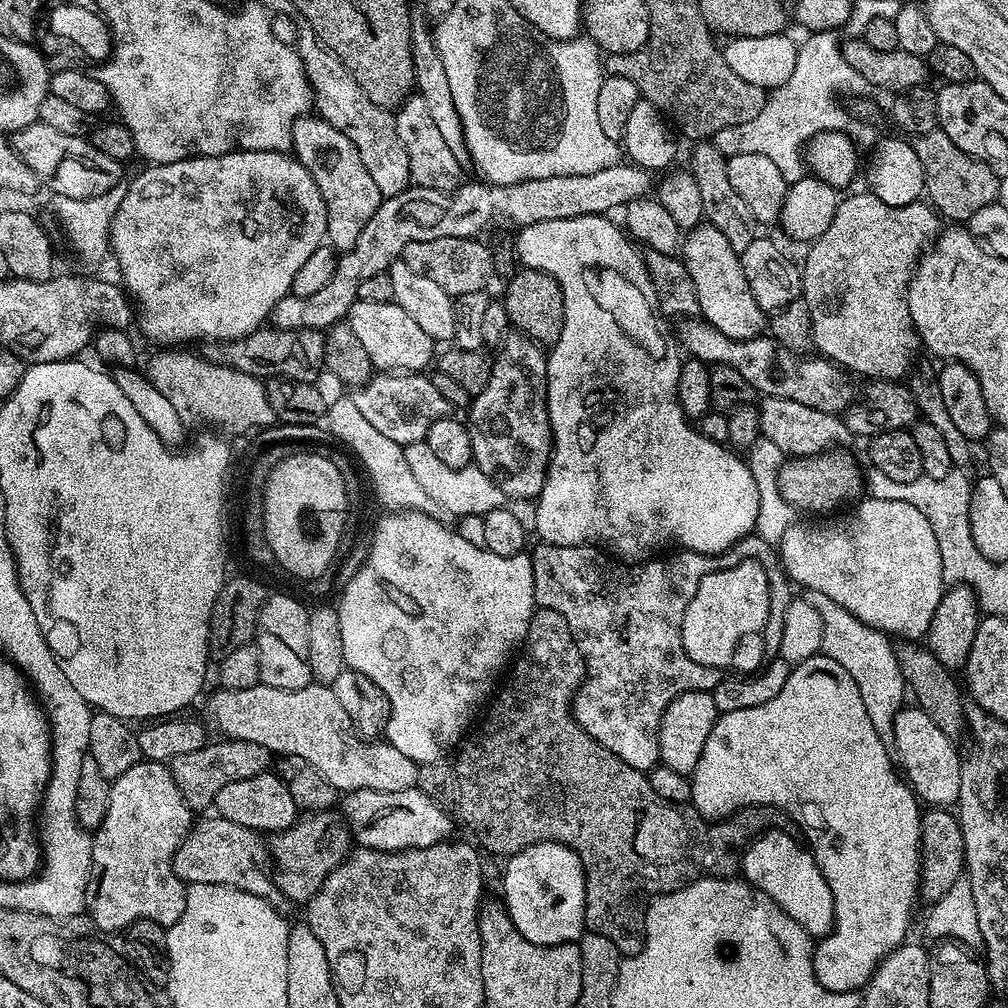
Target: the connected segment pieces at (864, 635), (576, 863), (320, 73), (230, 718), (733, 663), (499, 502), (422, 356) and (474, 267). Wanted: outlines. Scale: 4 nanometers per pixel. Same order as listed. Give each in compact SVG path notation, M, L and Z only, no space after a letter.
M805 591L802 599L810 602L810 606L818 610L818 618L822 618L820 652L834 658L834 662L838 662L838 666L842 666L846 674L854 678L854 686L858 686L858 694L862 694L862 702L866 706L866 714L870 714L870 722L874 722L874 730L878 730L884 744L891 746L894 742L894 718L899 711L904 692L906 696L905 680L900 673L893 645L887 644L889 641L885 633L866 626L866 622L842 610L842 606L838 606L838 602L831 598L826 598L826 594Z
M538 842L534 846L526 846L526 850L513 852L507 857L504 868L504 908L510 914L510 922L530 942L538 946L554 946L555 944L571 944L579 941L584 935L584 907L586 892L584 890L584 867L580 855L570 850L565 844L558 842Z
M308 34L298 44L298 51L312 87L315 111L330 122L334 130L342 130L342 134L346 134L346 138L358 146L362 166L366 166L370 178L374 178L381 197L393 196L409 188L412 184L410 158L406 158L406 146L402 146L402 138L398 138L395 115L389 109L374 106L374 102L366 98L366 90L358 86L354 74L346 70L344 63L316 35Z
M310 683L302 690L278 690L274 686L256 684L246 690L230 690L220 688L208 700L207 723L220 731L221 737L229 740L245 740L246 742L258 742L258 746L266 746L270 754L277 757L297 756L306 758L322 778L326 778L341 793L347 794L354 790L406 790L416 787L418 778L418 765L402 750L394 750L394 746L387 742L377 742L372 738L357 736L355 728L350 722L350 714L342 710L342 702L327 684Z
M749 558L726 570L715 570L702 578L694 596L683 612L682 634L683 649L699 665L719 668L740 674L755 673L764 662L764 645L761 632L769 616L769 571L756 560Z
M425 440L403 447L406 466L413 471L414 478L425 490L429 501L438 504L456 516L476 516L482 518L490 510L505 507L508 497L477 466L471 464L462 469L450 469L432 453Z
M358 299L349 310L346 322L354 335L362 342L366 354L370 354L370 362L376 370L399 370L401 372L414 372L417 374L425 371L424 367L434 360L434 342L430 334L426 334L418 327L418 322L402 310L395 302L366 302Z
M430 238L426 242L410 242L404 248L402 257L406 266L417 274L431 278L446 294L452 297L462 294L483 292L489 286L496 272L496 264L492 260L492 249L480 238Z

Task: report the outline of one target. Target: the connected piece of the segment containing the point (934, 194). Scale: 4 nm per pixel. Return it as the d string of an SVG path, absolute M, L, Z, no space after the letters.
M927 132L925 136L915 137L911 143L922 164L927 203L945 221L967 222L970 214L982 210L982 206L997 203L1001 177L990 166L986 166L986 162L966 154L964 150L958 150L958 146L954 146L954 142L950 142L944 132Z

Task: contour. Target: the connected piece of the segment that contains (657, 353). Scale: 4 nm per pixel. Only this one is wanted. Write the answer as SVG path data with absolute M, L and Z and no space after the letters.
M601 214L547 220L526 226L515 233L515 259L525 268L533 268L539 272L550 274L550 278L554 278L558 282L564 299L562 334L558 338L558 342L551 345L550 351L547 353L548 413L552 427L552 456L549 458L548 473L545 474L544 485L539 496L534 500L537 510L537 526L534 532L536 536L540 535L539 539L543 543L554 546L591 544L626 564L638 564L649 559L655 553L652 551L662 547L663 544L676 544L672 546L717 557L755 529L758 518L758 488L754 486L754 478L750 474L747 463L741 457L739 460L736 457L739 455L731 447L716 444L710 438L706 438L700 433L699 427L693 426L688 417L684 415L676 393L678 374L682 363L681 349L673 337L672 341L664 333L663 322L665 323L665 321L658 311L656 291L644 265L641 249L617 221L616 225L614 221L608 219L612 218Z

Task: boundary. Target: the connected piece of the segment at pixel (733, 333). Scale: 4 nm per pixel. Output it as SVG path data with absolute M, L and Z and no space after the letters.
M704 222L691 229L682 244L682 259L698 293L699 313L708 324L736 341L746 341L765 333L767 313L758 306L754 294L750 294L739 253L717 227Z

